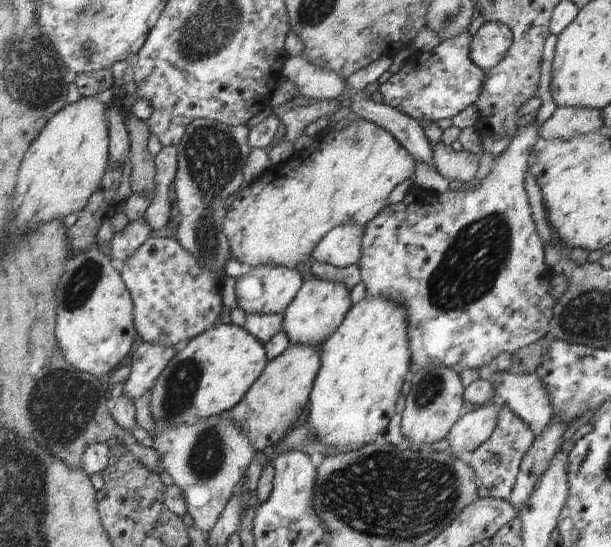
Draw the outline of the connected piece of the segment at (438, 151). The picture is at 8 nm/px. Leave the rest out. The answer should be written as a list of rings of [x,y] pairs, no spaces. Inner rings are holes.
[[[430,143],[432,145],[432,163],[434,168],[442,177],[451,181],[460,181],[465,184],[470,182],[470,173],[478,171],[479,164],[476,159],[479,155],[474,155],[470,151],[462,150],[455,152],[450,146],[439,143]]]

